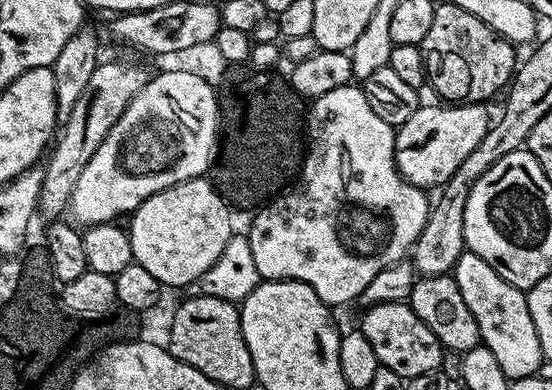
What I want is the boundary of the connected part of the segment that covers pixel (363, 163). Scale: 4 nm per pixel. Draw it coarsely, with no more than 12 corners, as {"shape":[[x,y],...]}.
{"shape":[[361,85],[309,103],[259,279],[353,303],[430,214]]}

